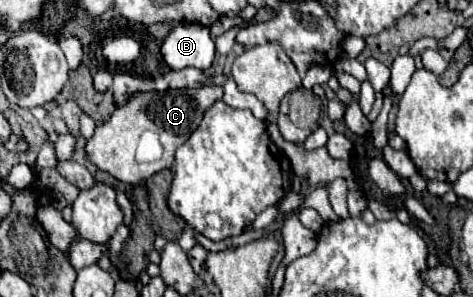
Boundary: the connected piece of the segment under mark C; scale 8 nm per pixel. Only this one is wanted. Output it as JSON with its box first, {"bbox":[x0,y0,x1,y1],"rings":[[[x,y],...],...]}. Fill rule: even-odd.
{"bbox":[86,85,224,183],"rings":[[[200,85],[198,89],[168,89],[168,91],[150,91],[150,93],[136,93],[126,105],[116,107],[112,117],[98,125],[92,139],[86,143],[88,157],[92,163],[114,175],[124,183],[140,183],[162,169],[172,169],[174,165],[174,151],[180,147],[200,125],[204,113],[224,97],[224,89],[220,85]],[[144,131],[154,131],[164,147],[164,155],[158,161],[138,163],[136,161],[136,145]]]}

